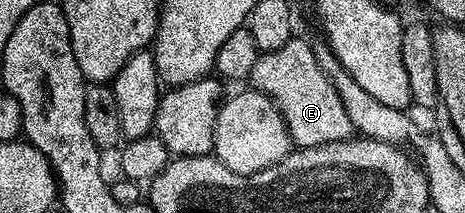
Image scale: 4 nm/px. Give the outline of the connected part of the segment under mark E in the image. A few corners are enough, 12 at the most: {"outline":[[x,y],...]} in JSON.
{"outline":[[310,41],[260,53],[249,80],[297,148],[354,135]]}

